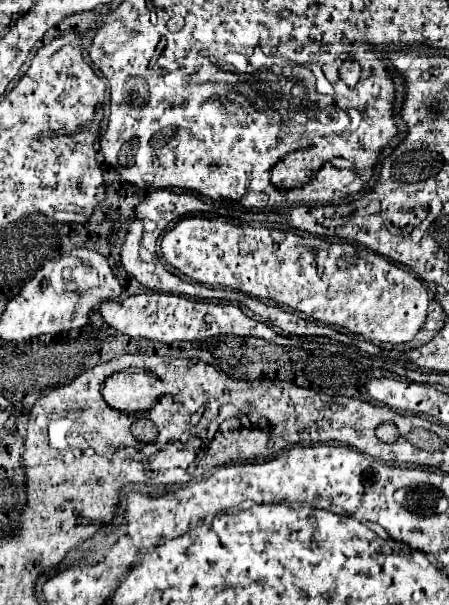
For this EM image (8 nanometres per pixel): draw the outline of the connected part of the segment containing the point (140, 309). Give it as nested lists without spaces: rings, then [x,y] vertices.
[[[148,293],[128,297],[124,301],[110,301],[100,305],[102,321],[130,339],[152,339],[162,343],[175,341],[203,341],[220,335],[260,337],[282,347],[288,346],[288,336],[275,333],[265,323],[250,319],[238,305],[220,305],[206,301],[192,301],[174,293]]]

